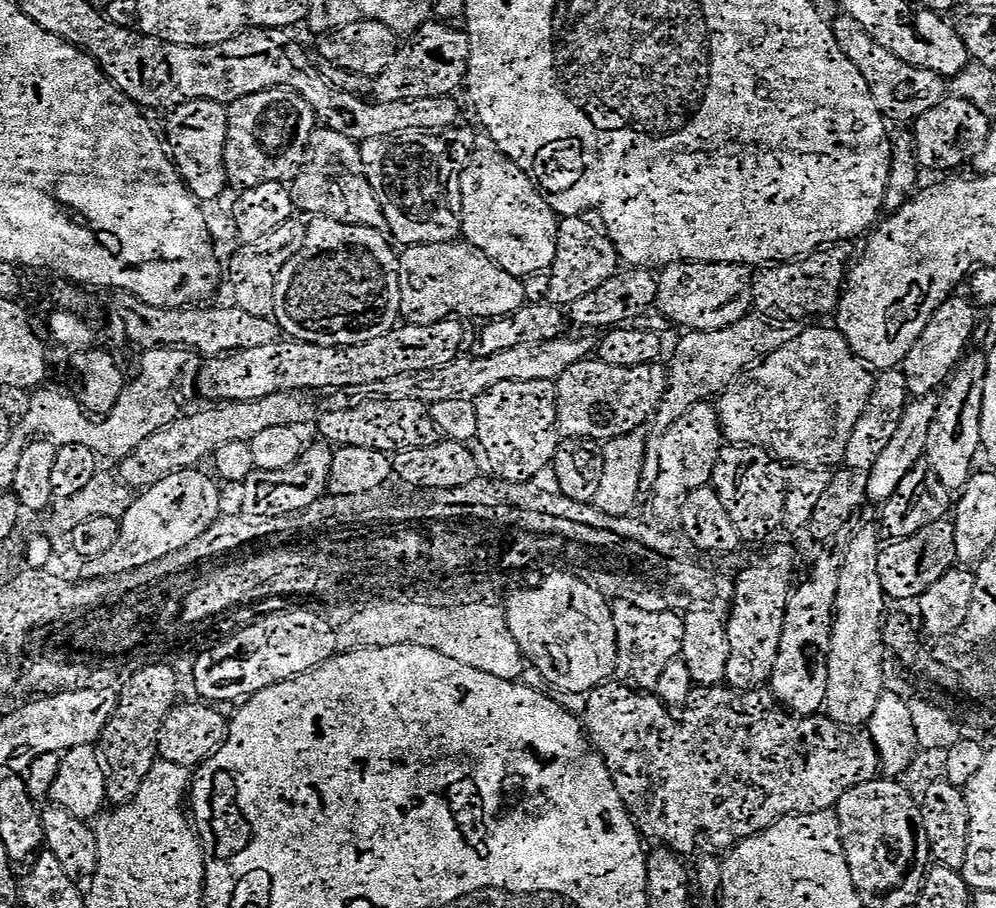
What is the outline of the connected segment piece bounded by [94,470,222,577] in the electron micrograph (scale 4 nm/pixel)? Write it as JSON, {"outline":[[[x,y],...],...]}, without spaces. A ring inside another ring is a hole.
{"outline":[[[185,470],[172,473],[165,480],[158,481],[151,485],[149,496],[140,495],[133,501],[129,512],[120,521],[120,537],[114,547],[95,561],[94,568],[97,568],[101,577],[121,575],[124,572],[133,572],[135,568],[144,567],[146,563],[156,562],[165,558],[172,551],[181,550],[188,542],[198,538],[200,532],[204,532],[222,516],[220,511],[220,488],[221,485],[215,479],[211,480],[201,470]]]}

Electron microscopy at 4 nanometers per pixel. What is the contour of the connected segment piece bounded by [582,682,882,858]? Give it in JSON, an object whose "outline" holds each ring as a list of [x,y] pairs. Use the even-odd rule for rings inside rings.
{"outline":[[[605,682],[601,684],[599,688],[594,688],[591,692],[587,693],[586,700],[588,700],[588,705],[584,708],[584,716],[582,715],[582,723],[586,729],[586,735],[589,741],[591,741],[594,745],[595,751],[599,752],[600,755],[603,756],[604,765],[610,770],[614,786],[618,790],[618,794],[622,798],[622,802],[626,805],[626,807],[628,807],[629,814],[632,815],[633,820],[636,821],[637,828],[640,829],[641,833],[643,833],[649,841],[651,841],[650,839],[656,840],[652,842],[655,842],[657,845],[670,848],[673,852],[684,858],[688,858],[688,855],[695,850],[696,843],[698,843],[703,836],[709,836],[709,838],[712,839],[713,842],[720,848],[729,847],[728,849],[731,849],[733,846],[739,844],[741,840],[749,840],[751,836],[756,836],[760,832],[764,832],[766,829],[772,828],[778,823],[778,821],[780,821],[781,816],[801,816],[802,814],[814,814],[815,812],[827,812],[835,809],[844,792],[850,790],[852,787],[862,786],[863,783],[868,783],[871,780],[877,779],[882,772],[880,752],[876,749],[876,744],[872,741],[871,735],[865,734],[860,730],[849,730],[847,727],[836,724],[835,721],[829,719],[828,716],[824,714],[805,716],[803,718],[795,714],[789,714],[783,707],[781,707],[779,703],[774,702],[773,697],[768,694],[760,695],[760,720],[758,720],[756,724],[744,724],[744,726],[682,726],[677,717],[674,718],[671,716],[673,713],[670,711],[670,708],[660,700],[658,695],[649,694],[647,692],[636,692],[634,689],[628,688],[625,684],[619,682]]]}

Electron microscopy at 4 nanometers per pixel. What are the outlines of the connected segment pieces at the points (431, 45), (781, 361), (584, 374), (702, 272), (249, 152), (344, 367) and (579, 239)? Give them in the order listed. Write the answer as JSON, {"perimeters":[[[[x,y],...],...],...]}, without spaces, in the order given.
{"perimeters":[[[[430,20],[413,37],[412,41],[396,57],[393,68],[375,77],[373,97],[377,103],[414,101],[417,98],[445,99],[467,81],[471,69],[471,37],[453,25]]],[[[816,326],[805,327],[808,328],[805,332],[799,331],[788,344],[756,364],[745,384],[740,382],[729,387],[719,397],[718,411],[729,445],[765,448],[777,460],[788,466],[796,464],[792,466],[800,470],[832,470],[845,463],[847,443],[872,404],[877,377],[863,358],[856,356],[839,328],[812,327]]],[[[589,358],[570,366],[570,370],[555,381],[559,431],[573,440],[605,442],[625,437],[636,427],[648,424],[670,391],[670,372],[662,365],[655,362],[623,368]]],[[[672,264],[665,267],[658,276],[659,315],[673,325],[681,324],[684,330],[726,330],[753,311],[753,279],[753,269],[744,264]]],[[[272,88],[269,92],[250,94],[227,105],[228,145],[224,165],[228,179],[241,189],[262,182],[288,184],[304,168],[304,161],[314,140],[318,121],[314,110],[296,92]]],[[[460,318],[443,320],[438,324],[410,324],[397,326],[390,334],[382,334],[382,338],[374,338],[374,342],[366,342],[362,346],[346,346],[345,348],[327,348],[299,342],[281,342],[270,346],[258,346],[245,352],[233,352],[219,358],[212,358],[200,372],[200,392],[208,402],[250,402],[261,400],[270,394],[279,392],[306,392],[317,394],[327,388],[368,388],[375,389],[378,382],[386,382],[390,378],[398,378],[400,374],[414,374],[422,370],[434,370],[447,364],[455,364],[460,347],[468,338],[465,321]]],[[[583,215],[566,216],[559,221],[556,234],[556,258],[550,269],[552,281],[548,284],[551,303],[557,306],[571,306],[578,298],[594,294],[602,282],[615,276],[622,261],[611,238],[603,227],[591,224]]]]}

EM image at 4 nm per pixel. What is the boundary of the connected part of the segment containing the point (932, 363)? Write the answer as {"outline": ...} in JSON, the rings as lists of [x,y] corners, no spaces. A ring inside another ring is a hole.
{"outline":[[[960,294],[949,296],[945,304],[934,314],[930,326],[922,329],[914,355],[907,365],[907,368],[909,367],[906,373],[908,387],[917,397],[927,397],[935,393],[935,388],[942,387],[951,378],[952,371],[959,366],[968,344],[973,343],[977,323],[977,305],[971,299],[963,300]]]}

